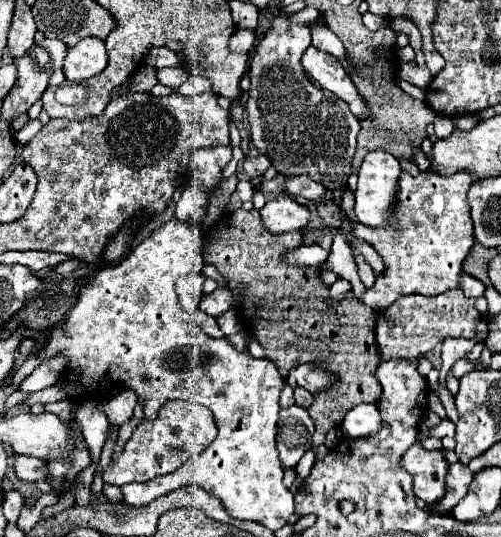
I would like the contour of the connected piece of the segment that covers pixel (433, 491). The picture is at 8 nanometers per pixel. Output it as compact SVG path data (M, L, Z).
M413 445L403 455L403 469L413 477L413 491L427 505L443 499L445 477L449 463L443 455L443 449L427 451L421 445Z

